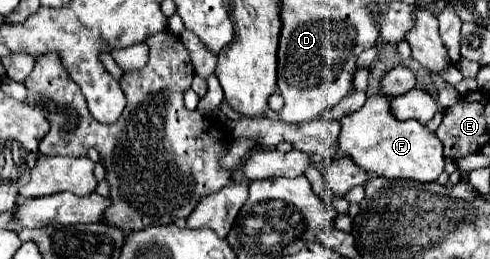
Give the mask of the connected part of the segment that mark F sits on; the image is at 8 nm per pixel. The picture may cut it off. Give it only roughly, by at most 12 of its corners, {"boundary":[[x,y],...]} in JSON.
{"boundary":[[373,94],[341,118],[339,148],[383,178],[433,182],[443,144]]}

